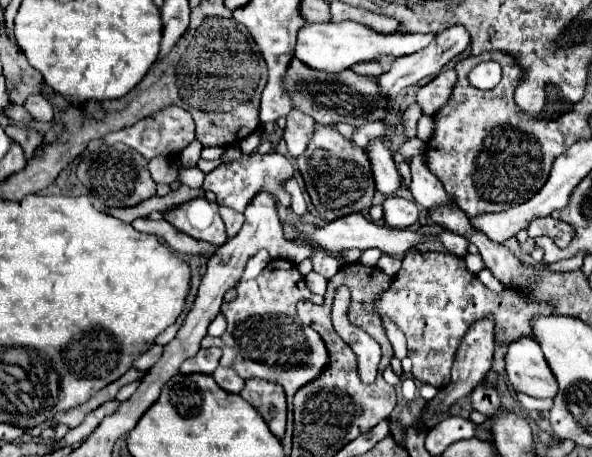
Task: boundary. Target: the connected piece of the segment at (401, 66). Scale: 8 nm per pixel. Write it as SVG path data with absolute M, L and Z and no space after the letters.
M460 24L450 26L448 30L440 32L440 34L432 40L432 44L428 44L424 50L418 50L416 54L410 54L410 56L404 56L404 58L396 58L392 70L388 70L388 72L384 72L384 74L380 74L380 76L376 78L376 82L378 82L378 86L380 86L380 92L384 94L384 98L388 98L388 102L394 102L394 98L398 96L398 92L400 92L402 88L406 88L406 86L410 86L410 84L416 84L416 82L422 80L424 76L432 76L432 78L434 78L452 58L456 58L458 54L462 54L468 44L470 44L470 34L468 34Z

